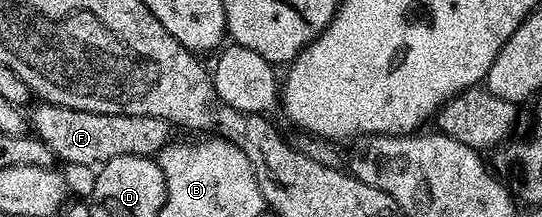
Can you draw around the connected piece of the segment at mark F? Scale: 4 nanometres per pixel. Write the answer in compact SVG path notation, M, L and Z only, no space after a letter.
M37 102L37 107L30 111L30 127L35 138L44 142L48 150L52 152L57 160L65 159L68 163L81 163L88 167L91 163L101 165L112 158L123 155L155 156L163 147L170 142L170 124L158 117L146 117L145 115L123 115L122 113L90 113L79 111L73 107L59 107L56 103Z

